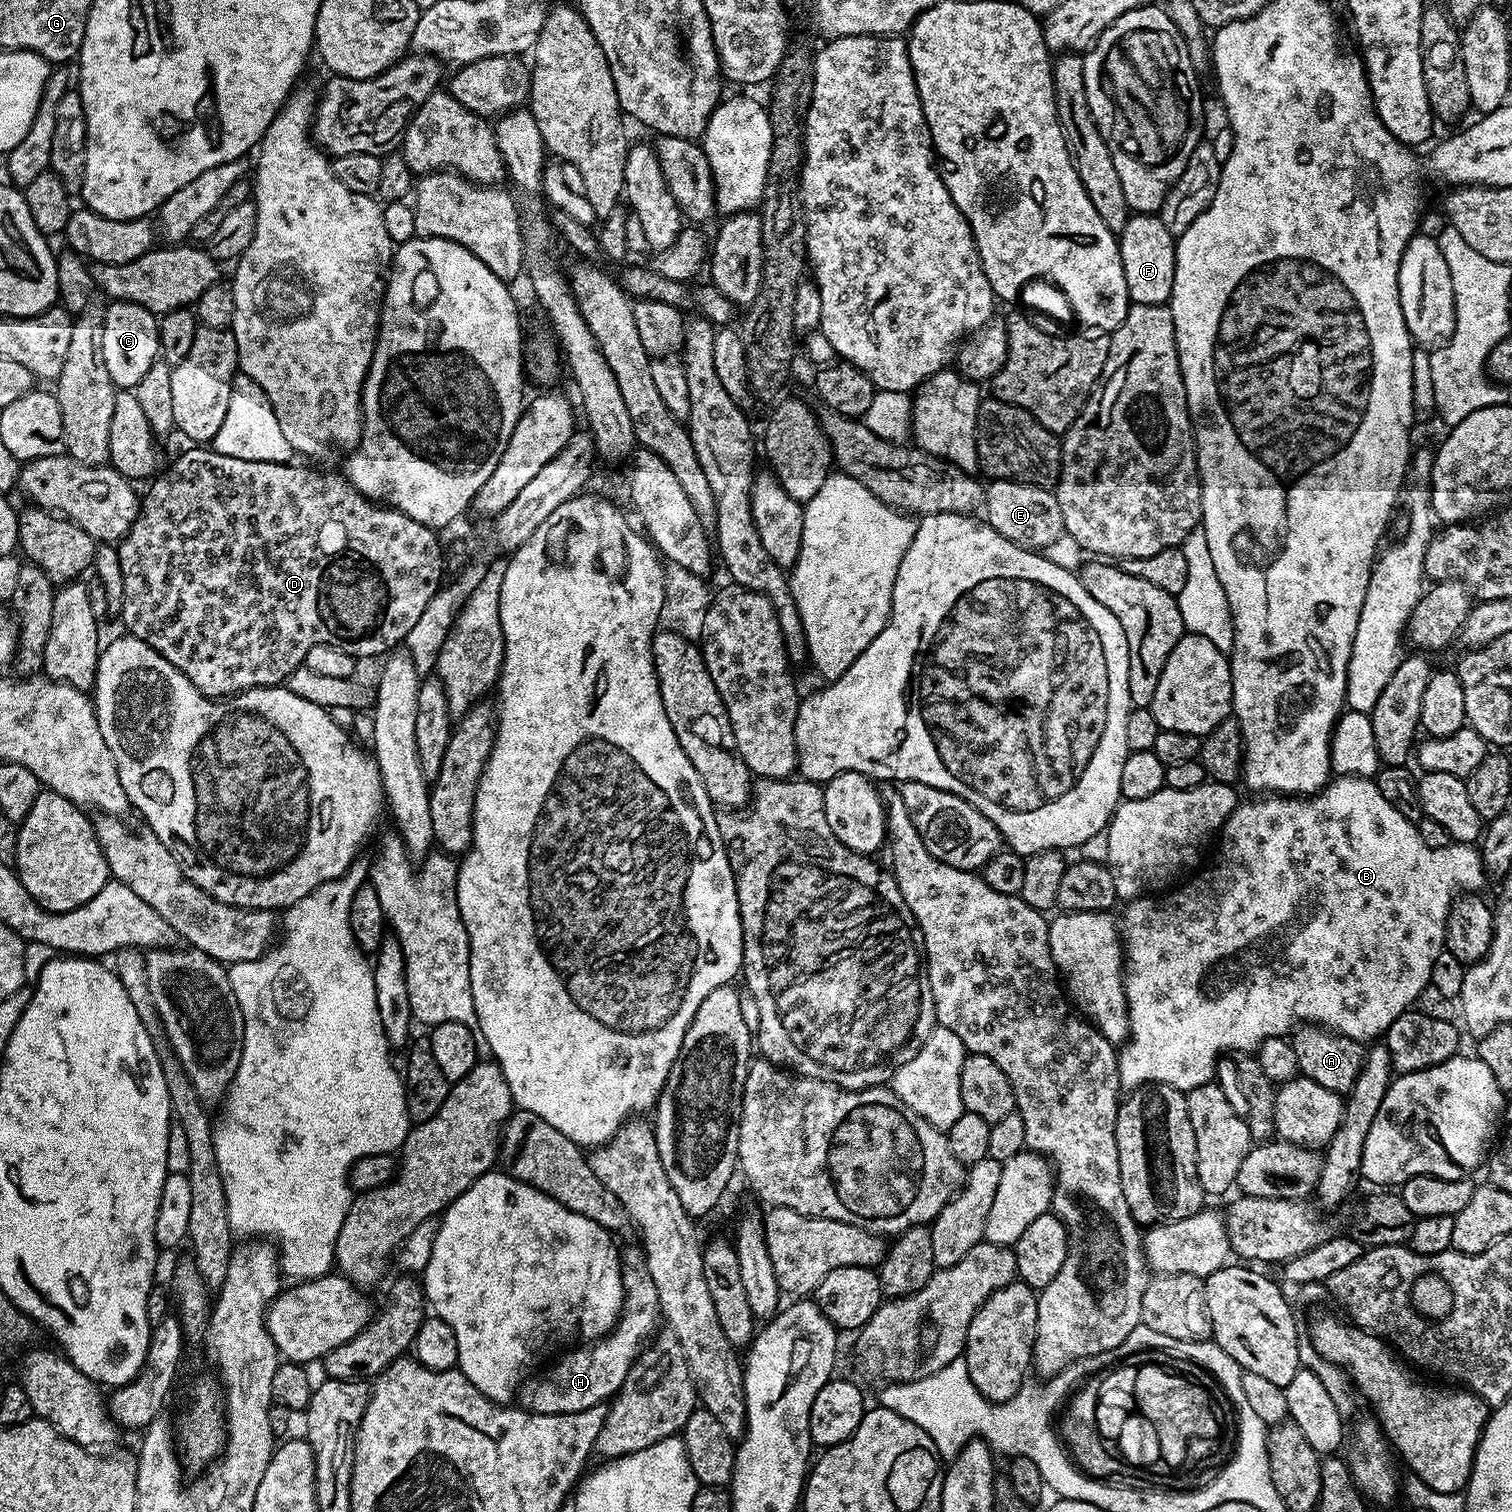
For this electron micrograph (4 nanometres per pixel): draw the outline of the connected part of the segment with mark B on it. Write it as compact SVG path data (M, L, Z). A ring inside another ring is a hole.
M1337 775L1311 796L1264 794L1248 799L1252 800L1237 803L1230 818L1220 827L1220 849L1208 865L1205 863L1192 874L1197 876L1189 875L1183 881L1185 884L1173 892L1145 894L1123 905L1124 993L1128 999L1129 1037L1118 1056L1121 1089L1131 1090L1141 1084L1168 1084L1187 1094L1194 1086L1202 1086L1215 1077L1212 1075L1216 1072L1219 1052L1233 1048L1236 1054L1255 1053L1266 1038L1287 1037L1298 1022L1327 1026L1331 1031L1361 1042L1383 1037L1389 1026L1415 1005L1418 994L1432 982L1434 958L1445 951L1444 935L1452 901L1461 890L1468 894L1479 893L1486 881L1484 863L1473 845L1453 842L1447 848L1426 846L1415 823L1402 818L1402 814L1382 798L1382 790L1378 790L1375 779Z

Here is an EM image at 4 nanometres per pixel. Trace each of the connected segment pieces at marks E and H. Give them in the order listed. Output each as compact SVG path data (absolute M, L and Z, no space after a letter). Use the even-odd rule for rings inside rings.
M1017 480L987 481L982 516L991 528L1002 534L1002 538L1029 550L1042 550L1065 532L1062 510L1058 510L1055 491L1052 488L1023 484Z
M639 1247L623 1249L622 1267L625 1309L621 1312L615 1328L607 1336L600 1337L591 1347L576 1346L580 1348L573 1347L568 1350L573 1352L566 1353L557 1362L556 1368L546 1369L537 1380L529 1379L521 1383L518 1392L521 1397L524 1395L522 1404L527 1411L538 1414L574 1414L590 1410L594 1406L611 1401L626 1382L630 1366L649 1343L648 1335L656 1328L660 1303Z

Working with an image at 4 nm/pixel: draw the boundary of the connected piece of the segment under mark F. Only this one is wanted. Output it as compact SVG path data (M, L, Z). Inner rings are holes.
M1156 214L1129 215L1126 226L1118 233L1122 270L1126 274L1126 290L1132 304L1168 304L1174 290L1177 237L1166 230Z

